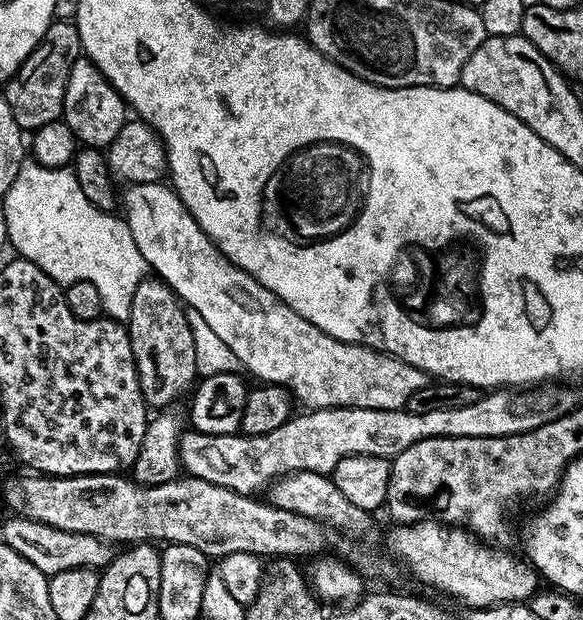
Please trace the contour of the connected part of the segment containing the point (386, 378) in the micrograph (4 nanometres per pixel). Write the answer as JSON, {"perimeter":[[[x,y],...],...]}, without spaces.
{"perimeter":[[[163,182],[131,184],[124,190],[127,191],[124,194],[122,191],[121,206],[127,209],[125,217],[133,232],[133,240],[137,240],[137,248],[141,248],[141,256],[145,256],[154,277],[161,279],[187,310],[196,310],[200,314],[201,320],[205,320],[205,324],[209,324],[209,328],[213,328],[218,338],[233,351],[233,356],[237,356],[240,367],[248,375],[251,373],[255,380],[272,386],[284,386],[291,391],[296,403],[304,402],[304,407],[313,410],[346,406],[401,410],[406,407],[409,396],[417,392],[417,388],[429,385],[429,376],[421,368],[413,368],[413,364],[405,364],[405,360],[380,350],[337,340],[321,332],[317,324],[309,324],[305,316],[297,316],[293,308],[266,290],[253,276],[234,266],[215,247],[211,237],[200,228],[197,220],[193,220],[170,185]]]}

